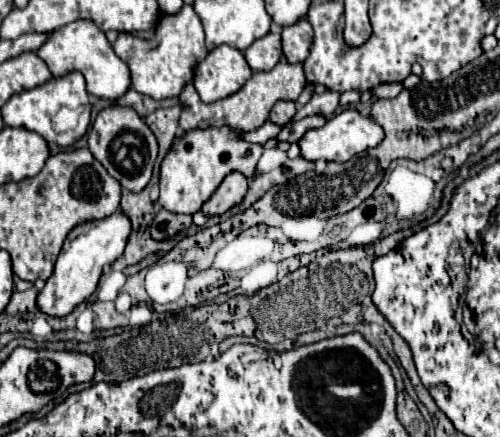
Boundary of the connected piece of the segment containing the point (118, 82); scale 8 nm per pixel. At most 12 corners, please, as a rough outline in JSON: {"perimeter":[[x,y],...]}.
{"perimeter":[[78,19],[48,33],[36,55],[54,77],[80,71],[88,93],[116,99],[128,65],[104,31]]}

